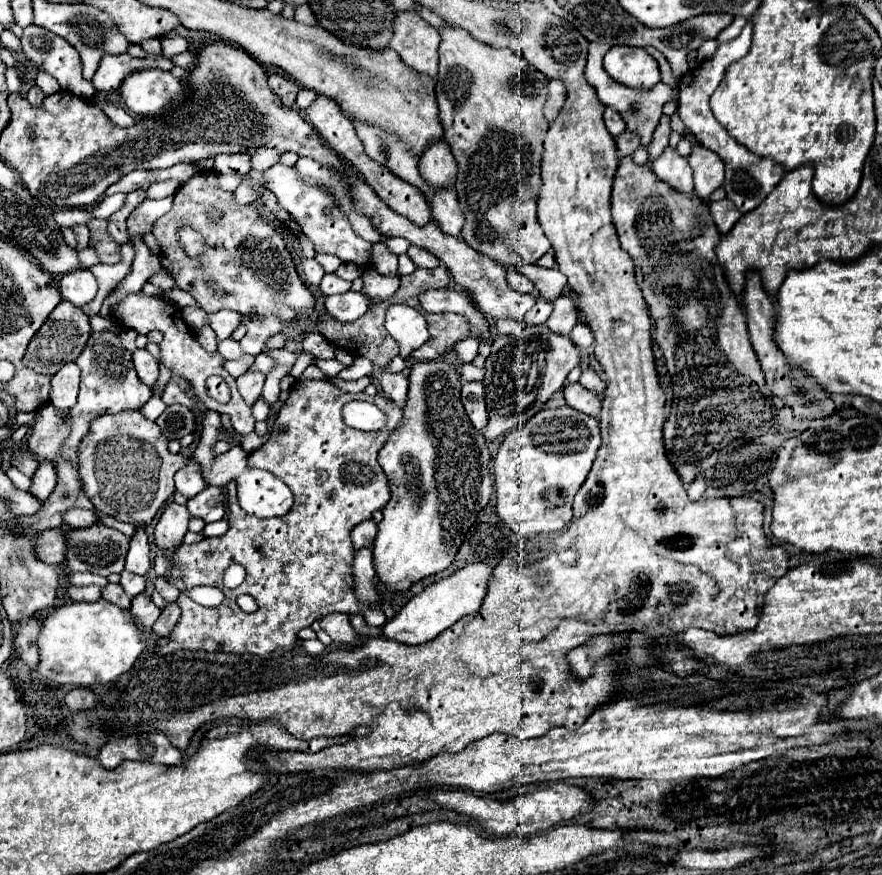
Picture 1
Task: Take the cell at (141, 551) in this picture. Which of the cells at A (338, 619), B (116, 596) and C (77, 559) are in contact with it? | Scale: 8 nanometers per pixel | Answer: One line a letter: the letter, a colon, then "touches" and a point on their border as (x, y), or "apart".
A: apart
B: apart
C: touches (126, 553)

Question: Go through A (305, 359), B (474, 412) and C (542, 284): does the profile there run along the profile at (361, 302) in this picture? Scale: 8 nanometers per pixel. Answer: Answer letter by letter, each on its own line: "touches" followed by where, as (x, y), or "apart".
A: apart
B: apart
C: apart

